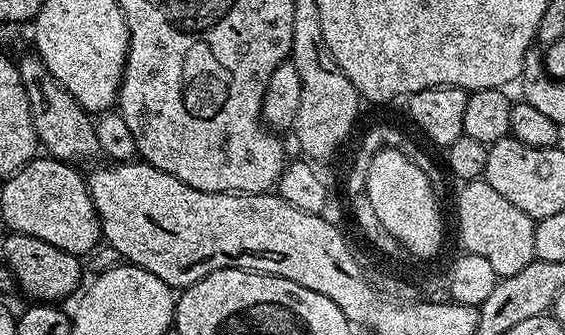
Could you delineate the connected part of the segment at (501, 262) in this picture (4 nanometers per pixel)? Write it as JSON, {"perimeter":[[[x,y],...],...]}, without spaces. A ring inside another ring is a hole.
{"perimeter":[[[485,180],[469,181],[462,186],[455,201],[455,217],[459,220],[459,241],[466,252],[489,259],[493,271],[499,278],[516,275],[522,268],[535,260],[533,231],[535,222],[525,211],[513,207]]]}

